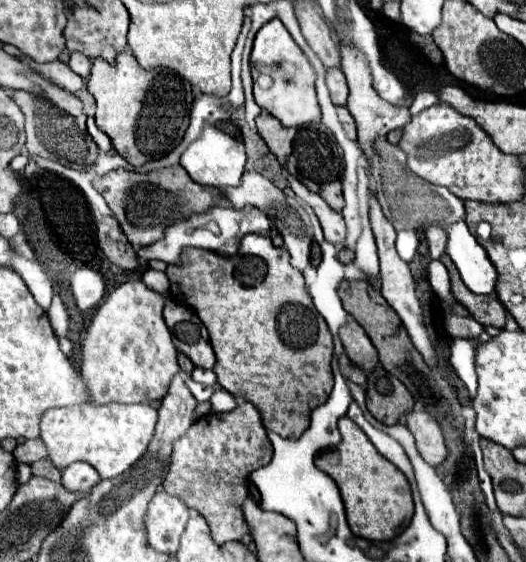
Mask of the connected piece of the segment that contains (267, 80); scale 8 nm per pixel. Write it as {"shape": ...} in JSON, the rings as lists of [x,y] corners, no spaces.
{"shape":[[[272,19],[256,33],[254,49],[250,55],[250,67],[252,67],[256,103],[270,115],[274,115],[284,127],[300,127],[306,123],[320,121],[320,107],[314,91],[316,75],[306,55],[288,35],[280,19]]]}

